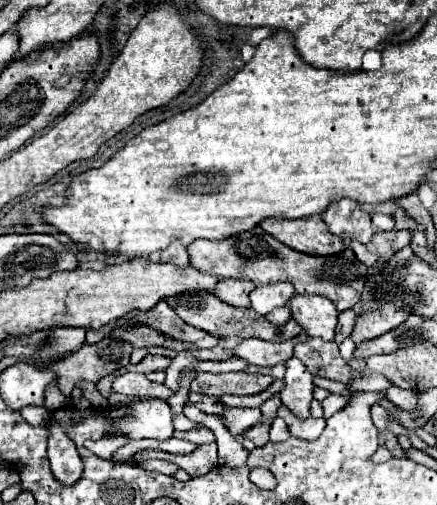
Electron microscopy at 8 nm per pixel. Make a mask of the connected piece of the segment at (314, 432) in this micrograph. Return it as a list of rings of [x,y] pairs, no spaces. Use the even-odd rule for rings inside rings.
[[[283,405],[278,409],[277,415],[286,421],[288,429],[294,437],[302,437],[304,441],[314,441],[316,437],[320,437],[322,429],[326,427],[326,419],[310,417],[306,421],[298,421]]]

